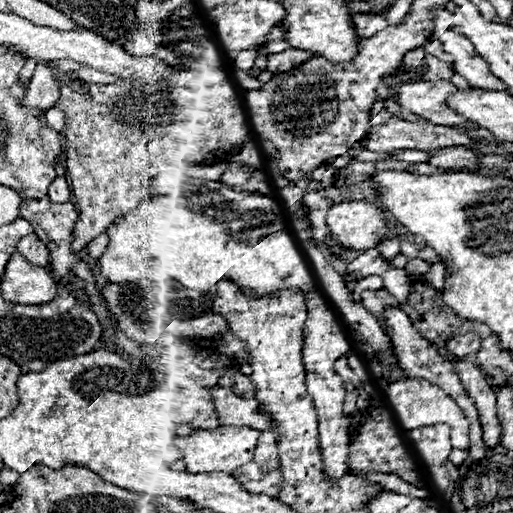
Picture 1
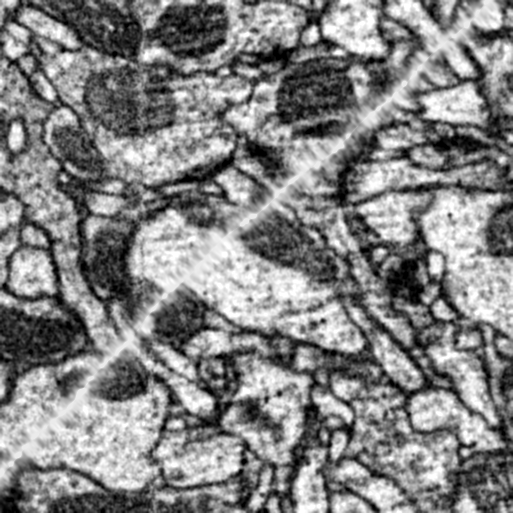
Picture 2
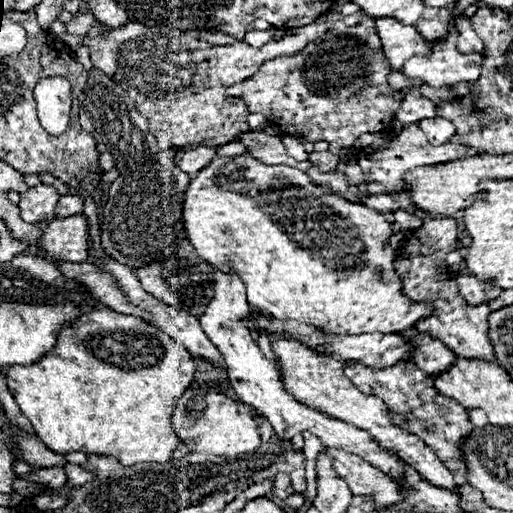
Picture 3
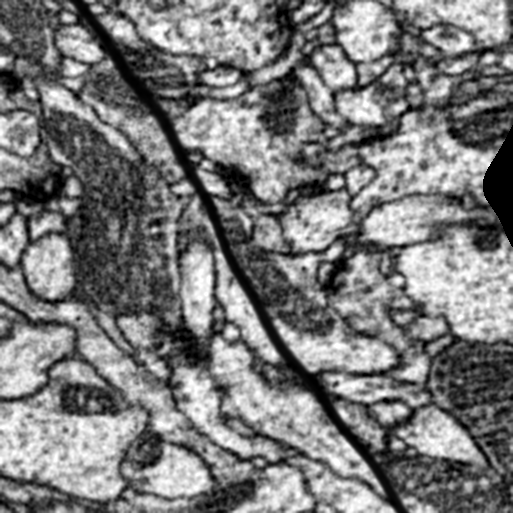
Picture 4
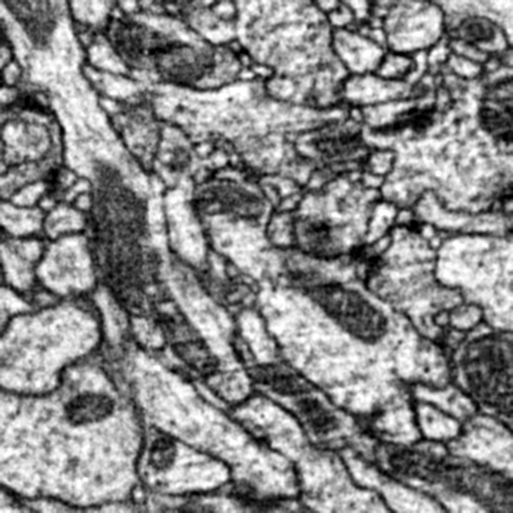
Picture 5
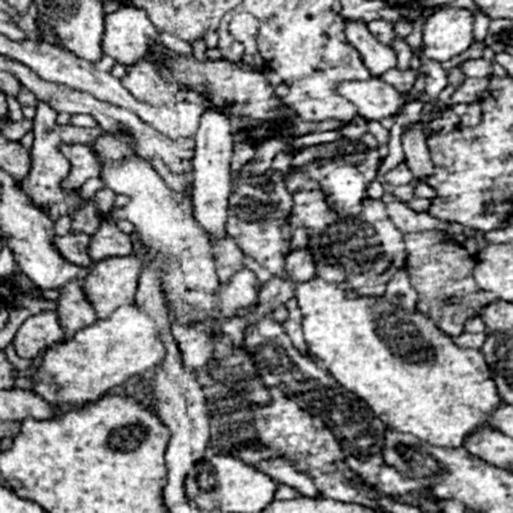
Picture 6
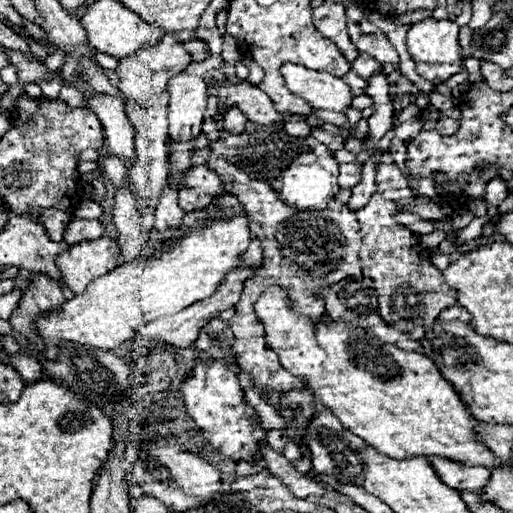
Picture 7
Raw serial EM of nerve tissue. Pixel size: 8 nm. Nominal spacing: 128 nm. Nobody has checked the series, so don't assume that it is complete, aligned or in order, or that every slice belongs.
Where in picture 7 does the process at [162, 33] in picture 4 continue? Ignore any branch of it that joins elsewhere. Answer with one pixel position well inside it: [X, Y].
[283, 33]

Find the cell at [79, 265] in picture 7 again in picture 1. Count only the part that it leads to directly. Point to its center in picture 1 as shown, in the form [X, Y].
[24, 284]

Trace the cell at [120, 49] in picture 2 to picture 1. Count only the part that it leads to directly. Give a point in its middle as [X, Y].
[92, 1]

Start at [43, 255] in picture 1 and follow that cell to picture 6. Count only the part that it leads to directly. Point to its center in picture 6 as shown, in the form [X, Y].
[108, 242]

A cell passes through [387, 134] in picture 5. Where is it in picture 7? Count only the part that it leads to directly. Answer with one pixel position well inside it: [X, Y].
[483, 139]

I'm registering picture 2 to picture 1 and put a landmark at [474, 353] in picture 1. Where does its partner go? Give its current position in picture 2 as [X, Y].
[482, 356]

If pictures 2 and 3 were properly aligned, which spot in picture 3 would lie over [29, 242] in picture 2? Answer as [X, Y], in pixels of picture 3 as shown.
[57, 213]

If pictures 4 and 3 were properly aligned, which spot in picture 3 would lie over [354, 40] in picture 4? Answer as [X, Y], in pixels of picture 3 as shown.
[407, 2]

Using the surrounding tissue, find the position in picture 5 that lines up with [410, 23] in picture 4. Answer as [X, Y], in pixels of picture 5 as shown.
[442, 20]

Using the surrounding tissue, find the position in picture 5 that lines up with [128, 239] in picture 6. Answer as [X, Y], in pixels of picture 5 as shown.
[94, 218]

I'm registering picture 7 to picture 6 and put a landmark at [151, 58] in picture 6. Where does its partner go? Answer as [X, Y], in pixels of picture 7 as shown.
[128, 38]

